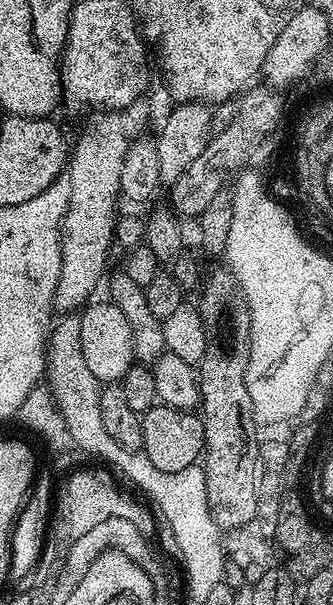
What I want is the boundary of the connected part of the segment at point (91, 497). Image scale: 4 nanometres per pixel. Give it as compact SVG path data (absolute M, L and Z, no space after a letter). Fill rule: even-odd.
M80 467L73 470L65 479L54 497L54 510L50 521L50 538L47 538L43 546L42 558L37 567L26 577L21 578L18 587L29 587L39 582L50 579L58 562L65 556L66 549L70 543L83 536L90 528L96 527L114 519L127 519L128 523L135 524L143 539L152 541L154 534L153 512L128 492L120 489L117 485L117 478L104 467L98 469L86 469ZM152 514L152 515L151 515Z

